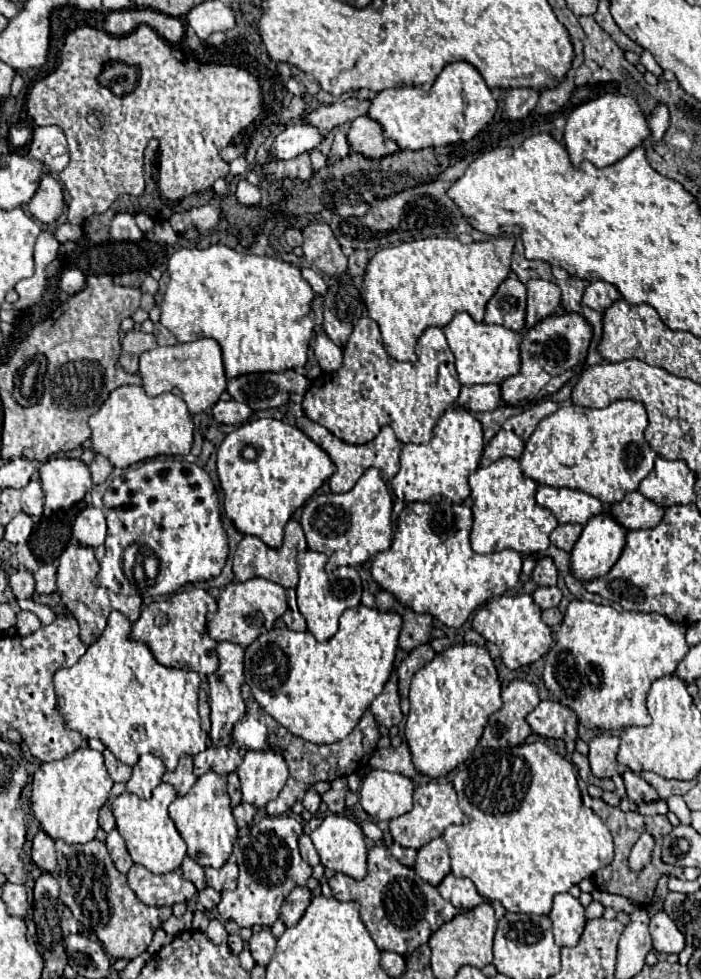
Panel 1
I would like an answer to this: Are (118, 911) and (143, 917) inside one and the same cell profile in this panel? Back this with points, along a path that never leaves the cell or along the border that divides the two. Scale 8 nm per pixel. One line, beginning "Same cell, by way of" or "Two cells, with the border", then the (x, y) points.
Same cell, by way of (137, 921)

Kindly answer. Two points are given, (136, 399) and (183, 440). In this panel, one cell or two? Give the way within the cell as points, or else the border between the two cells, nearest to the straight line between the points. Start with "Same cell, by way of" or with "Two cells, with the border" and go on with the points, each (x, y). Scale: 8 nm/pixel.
Same cell, by way of (158, 420)

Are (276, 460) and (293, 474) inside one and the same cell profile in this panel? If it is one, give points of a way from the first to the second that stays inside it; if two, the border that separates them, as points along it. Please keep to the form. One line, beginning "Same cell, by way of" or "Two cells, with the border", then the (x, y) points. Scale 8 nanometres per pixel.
Same cell, by way of (282, 470)

